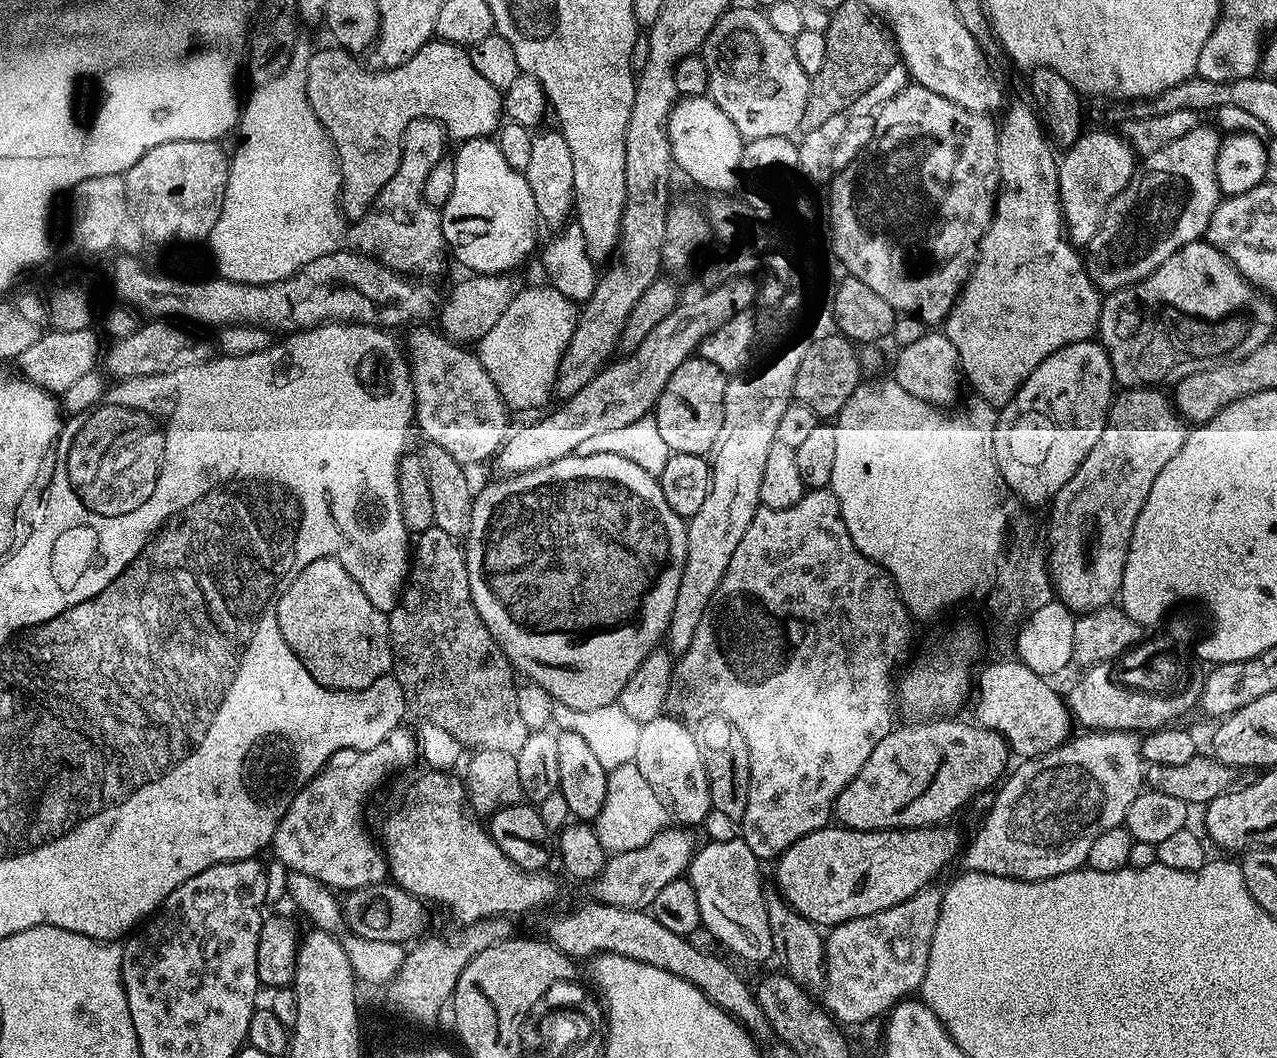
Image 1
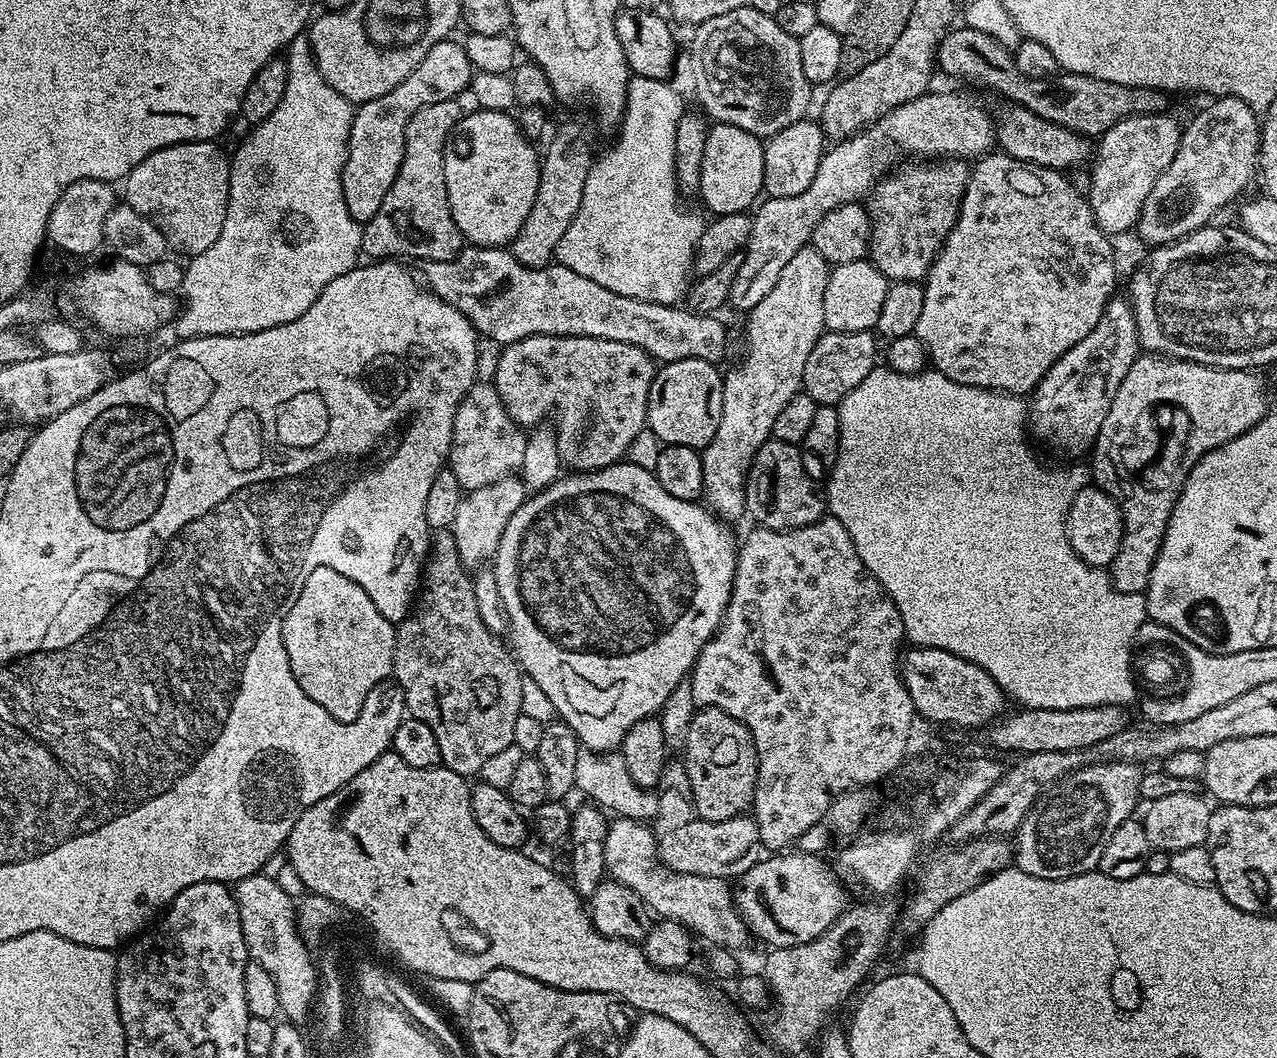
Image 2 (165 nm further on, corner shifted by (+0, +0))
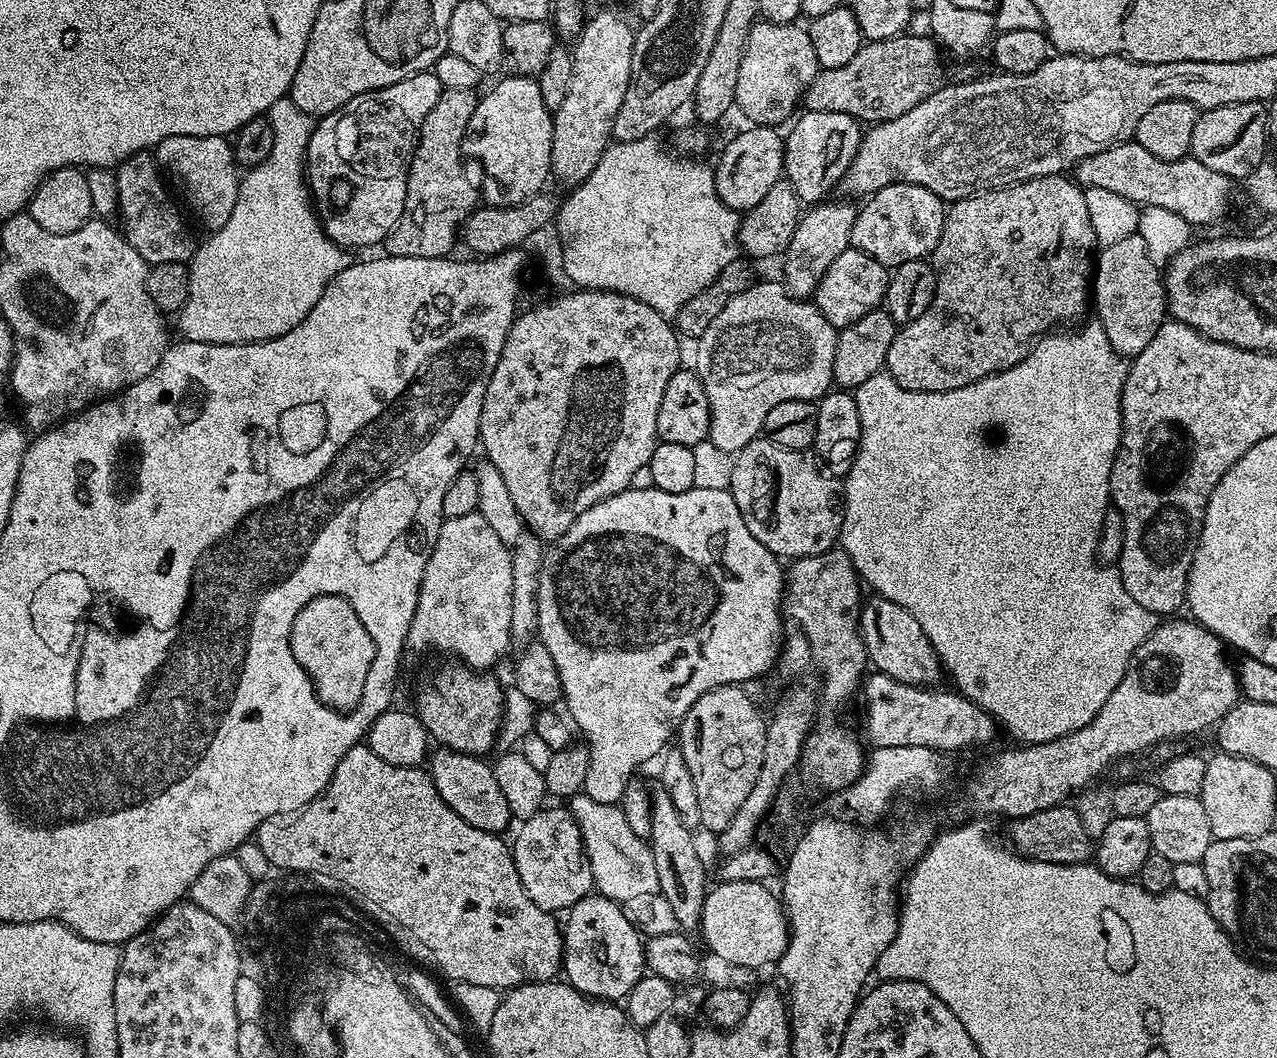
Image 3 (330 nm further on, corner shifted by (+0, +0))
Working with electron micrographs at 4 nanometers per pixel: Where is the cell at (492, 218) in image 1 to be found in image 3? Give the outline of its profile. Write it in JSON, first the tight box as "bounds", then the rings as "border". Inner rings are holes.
{"bounds":[464,75,553,206],"border":[[[505,75],[503,79],[497,79],[495,81],[497,84],[485,96],[481,95],[477,99],[476,109],[474,114],[470,114],[470,122],[466,126],[464,135],[465,157],[472,159],[473,156],[484,167],[485,174],[492,179],[482,184],[483,199],[492,206],[520,204],[526,198],[537,195],[543,189],[540,187],[550,180],[552,171],[550,146],[553,113],[549,112],[542,102],[538,82],[530,76]]]}

